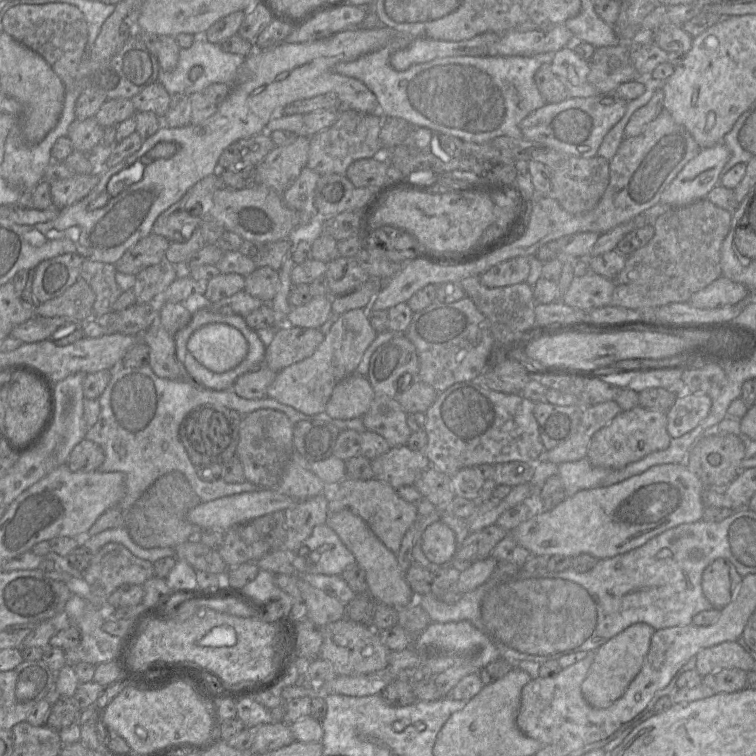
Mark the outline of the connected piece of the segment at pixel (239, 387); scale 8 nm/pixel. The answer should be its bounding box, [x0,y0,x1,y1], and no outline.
[232,366,277,399]

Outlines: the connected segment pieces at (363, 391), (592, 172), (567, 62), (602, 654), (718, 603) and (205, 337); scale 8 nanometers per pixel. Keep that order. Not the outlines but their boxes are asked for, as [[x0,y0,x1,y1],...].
[[325,373,374,419],[550,155,609,214],[551,46,598,98],[581,623,655,708],[702,559,741,610],[187,323,248,373]]

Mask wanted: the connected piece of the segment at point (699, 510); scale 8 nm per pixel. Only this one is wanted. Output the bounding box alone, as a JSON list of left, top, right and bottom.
[509,463,705,560]

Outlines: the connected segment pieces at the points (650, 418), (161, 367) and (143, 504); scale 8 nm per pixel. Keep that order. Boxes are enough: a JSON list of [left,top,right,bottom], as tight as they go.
[[586,406,670,469],[142,322,180,379],[124,471,200,548]]

